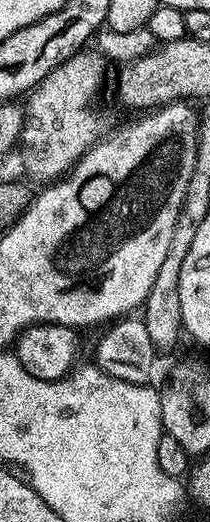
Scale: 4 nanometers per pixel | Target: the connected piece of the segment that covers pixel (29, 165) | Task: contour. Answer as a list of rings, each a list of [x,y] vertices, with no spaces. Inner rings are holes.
[[[81,49],[76,54],[69,57],[65,63],[60,63],[55,69],[40,82],[40,84],[32,88],[30,94],[27,96],[28,103],[26,102],[26,114],[24,117],[23,127],[20,130],[20,138],[18,140],[18,152],[20,151],[20,159],[24,162],[24,167],[28,170],[28,175],[32,179],[41,179],[41,184],[48,185],[53,181],[59,180],[61,177],[68,174],[73,167],[76,166],[76,162],[82,158],[91,147],[102,139],[102,133],[100,133],[100,115],[96,112],[96,98],[100,95],[100,86],[104,83],[104,67],[106,68],[106,60],[99,51],[95,49]]]

